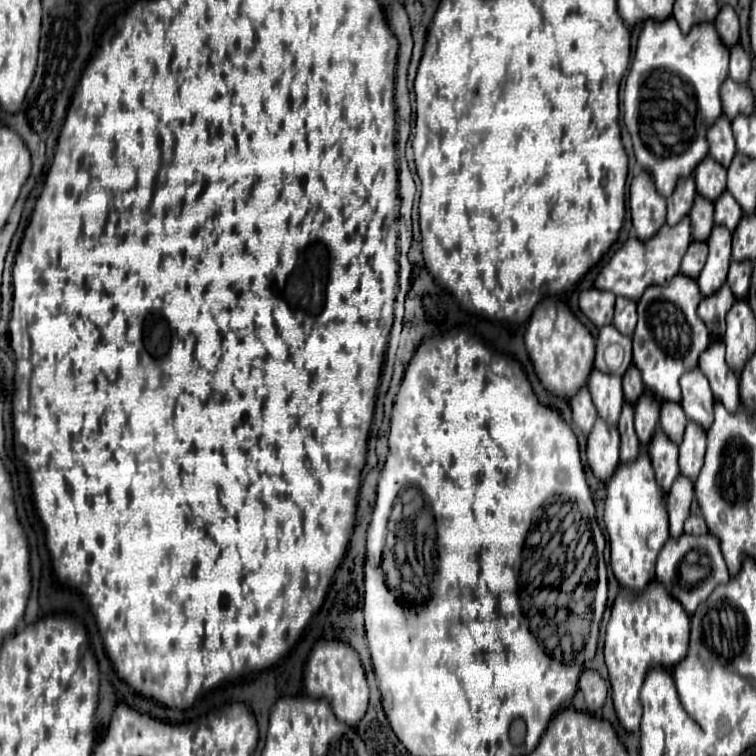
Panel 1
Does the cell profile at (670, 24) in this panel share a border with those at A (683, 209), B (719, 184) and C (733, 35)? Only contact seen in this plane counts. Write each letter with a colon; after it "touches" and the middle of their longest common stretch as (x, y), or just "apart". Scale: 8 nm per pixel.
A: touches (676, 182)
B: touches (697, 164)
C: touches (718, 35)

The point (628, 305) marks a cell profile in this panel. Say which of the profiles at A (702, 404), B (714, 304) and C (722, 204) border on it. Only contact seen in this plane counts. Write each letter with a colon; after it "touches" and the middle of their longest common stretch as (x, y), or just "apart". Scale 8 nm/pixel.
A: apart
B: apart
C: apart

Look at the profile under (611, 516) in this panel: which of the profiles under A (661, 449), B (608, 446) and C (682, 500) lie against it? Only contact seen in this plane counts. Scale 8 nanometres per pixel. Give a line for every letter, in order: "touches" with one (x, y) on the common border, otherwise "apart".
A: touches (661, 488)
B: touches (613, 472)
C: touches (668, 516)

